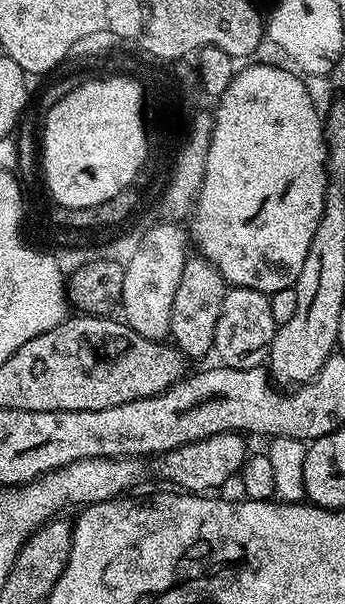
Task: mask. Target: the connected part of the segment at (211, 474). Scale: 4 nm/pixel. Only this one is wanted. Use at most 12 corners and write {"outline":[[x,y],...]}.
{"outline":[[241,432],[155,455],[159,478],[206,494],[243,471]]}

